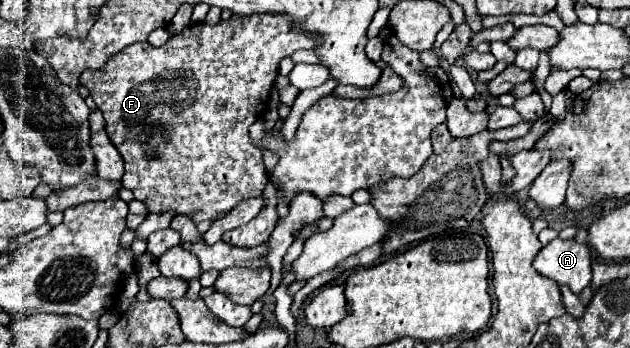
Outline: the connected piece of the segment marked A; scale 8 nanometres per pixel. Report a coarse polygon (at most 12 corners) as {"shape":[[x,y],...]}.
{"shape":[[554,238],[534,270],[580,294],[592,280],[584,242]]}

